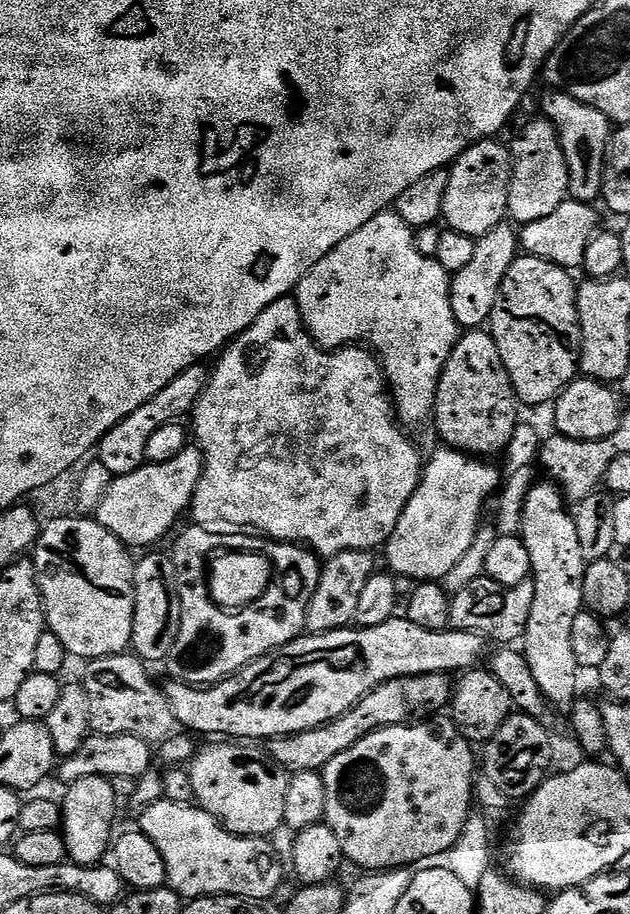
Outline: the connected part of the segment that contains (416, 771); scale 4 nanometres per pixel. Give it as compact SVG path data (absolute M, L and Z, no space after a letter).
M444 718L378 728L354 742L350 750L342 750L338 758L330 758L323 768L326 782L324 820L334 834L338 834L338 842L342 842L344 858L349 865L357 864L368 874L400 870L408 866L404 864L419 865L431 861L428 860L431 856L451 853L460 841L468 819L474 814L472 791L476 788L478 756L472 753L473 741L467 740L451 719L440 719Z

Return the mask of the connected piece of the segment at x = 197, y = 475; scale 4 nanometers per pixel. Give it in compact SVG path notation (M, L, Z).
M189 446L178 458L170 458L170 462L145 463L144 467L134 470L134 474L115 477L100 498L99 522L133 549L159 545L156 543L175 526L176 519L191 509L203 473L204 453L199 447Z

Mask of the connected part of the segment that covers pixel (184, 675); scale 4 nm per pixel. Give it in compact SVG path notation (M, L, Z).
M191 526L176 540L176 545L170 548L170 555L176 567L176 585L182 598L182 626L178 630L178 642L174 642L174 650L170 650L166 667L172 680L181 680L183 684L207 686L232 676L242 670L250 662L262 658L275 648L286 646L291 640L301 636L306 628L306 614L310 606L310 598L320 581L321 561L315 552L292 542L272 542L266 548L266 555L272 561L274 575L271 586L256 599L253 604L247 604L239 610L225 610L216 605L208 595L208 565L210 558L221 550L257 551L257 537L252 534L236 534L240 536L223 536L208 526Z

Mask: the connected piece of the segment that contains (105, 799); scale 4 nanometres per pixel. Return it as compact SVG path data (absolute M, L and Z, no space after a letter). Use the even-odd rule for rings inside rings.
M87 776L81 780L74 781L67 785L68 793L62 796L62 835L64 845L68 851L67 859L74 864L86 864L95 866L109 855L110 845L114 840L112 823L116 820L116 803L118 797L112 788L112 781L106 776Z

